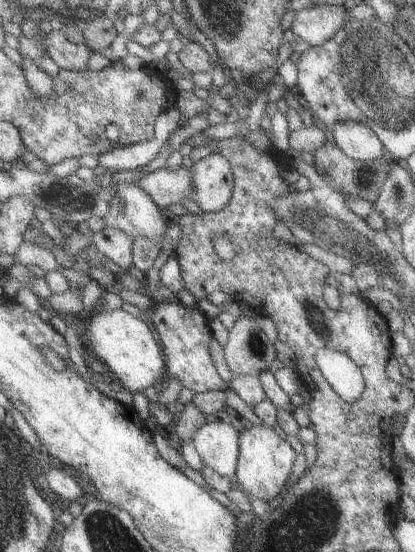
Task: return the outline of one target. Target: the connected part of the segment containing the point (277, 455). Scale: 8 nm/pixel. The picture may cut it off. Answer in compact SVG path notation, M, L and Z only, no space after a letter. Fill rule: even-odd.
M252 424L247 429L241 428L240 432L241 455L236 479L249 495L263 501L273 501L283 491L291 475L295 451L286 439L281 439L268 425Z

